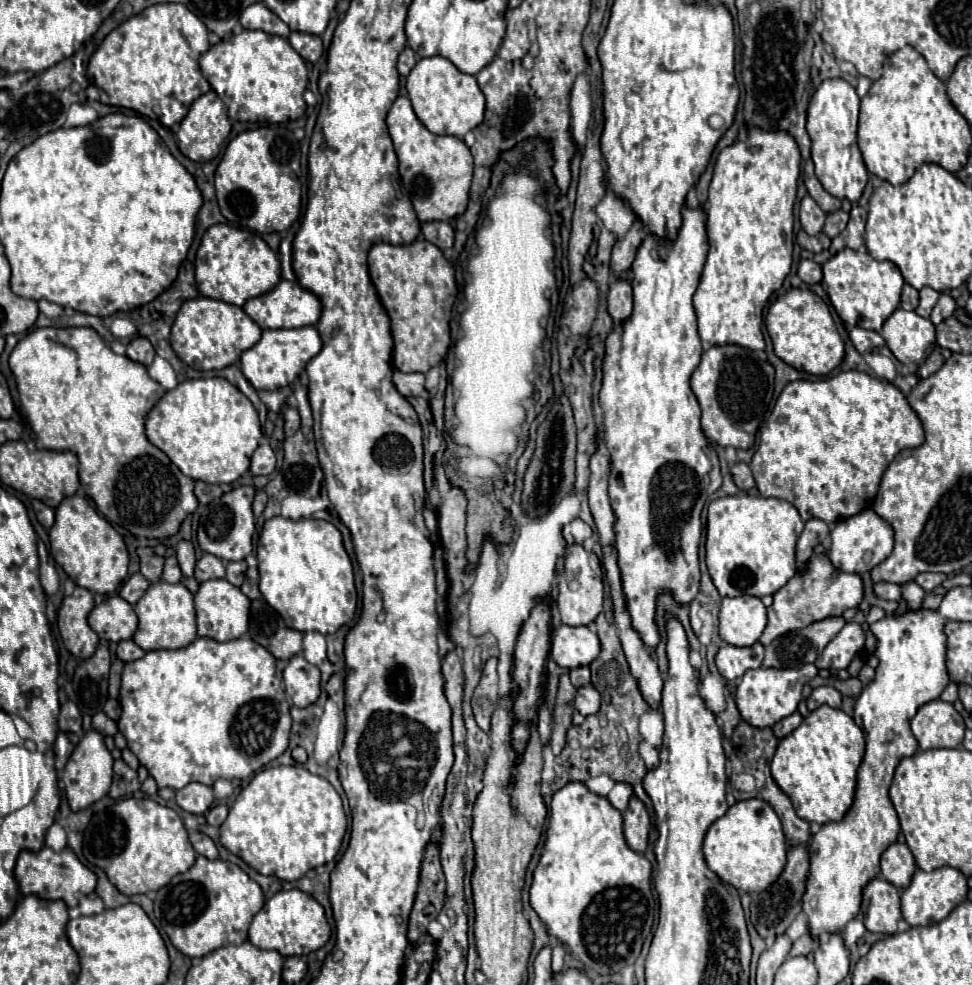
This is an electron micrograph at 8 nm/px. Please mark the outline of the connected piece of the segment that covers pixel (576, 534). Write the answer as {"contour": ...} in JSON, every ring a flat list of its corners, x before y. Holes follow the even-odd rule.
{"contour":[[576,518,563,528,563,537,567,544,583,544,583,542,593,534,589,525,580,518],[579,528,579,530,577,530]]}

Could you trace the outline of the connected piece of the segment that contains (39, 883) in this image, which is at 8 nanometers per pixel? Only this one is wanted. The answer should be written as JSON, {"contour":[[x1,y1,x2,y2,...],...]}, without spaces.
{"contour":[[43,846,39,852,23,850,17,856,15,878,17,878,23,894,37,894,39,898,45,898,45,900,61,898,61,900,65,900,65,904,69,908,73,908,77,904,77,892,91,894,97,884,97,876,85,864,79,862,79,858,75,856,75,852,69,846,61,852,55,852,49,846]]}

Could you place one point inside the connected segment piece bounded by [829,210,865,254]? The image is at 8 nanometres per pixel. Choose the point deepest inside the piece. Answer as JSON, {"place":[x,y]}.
{"place":[852,237]}

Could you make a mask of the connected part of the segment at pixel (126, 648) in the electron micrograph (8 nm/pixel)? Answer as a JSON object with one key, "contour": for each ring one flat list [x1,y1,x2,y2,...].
{"contour":[[123,640,117,646,117,658,121,658,123,662,131,662,141,658,141,654,145,654,145,650,141,650,133,640]]}

